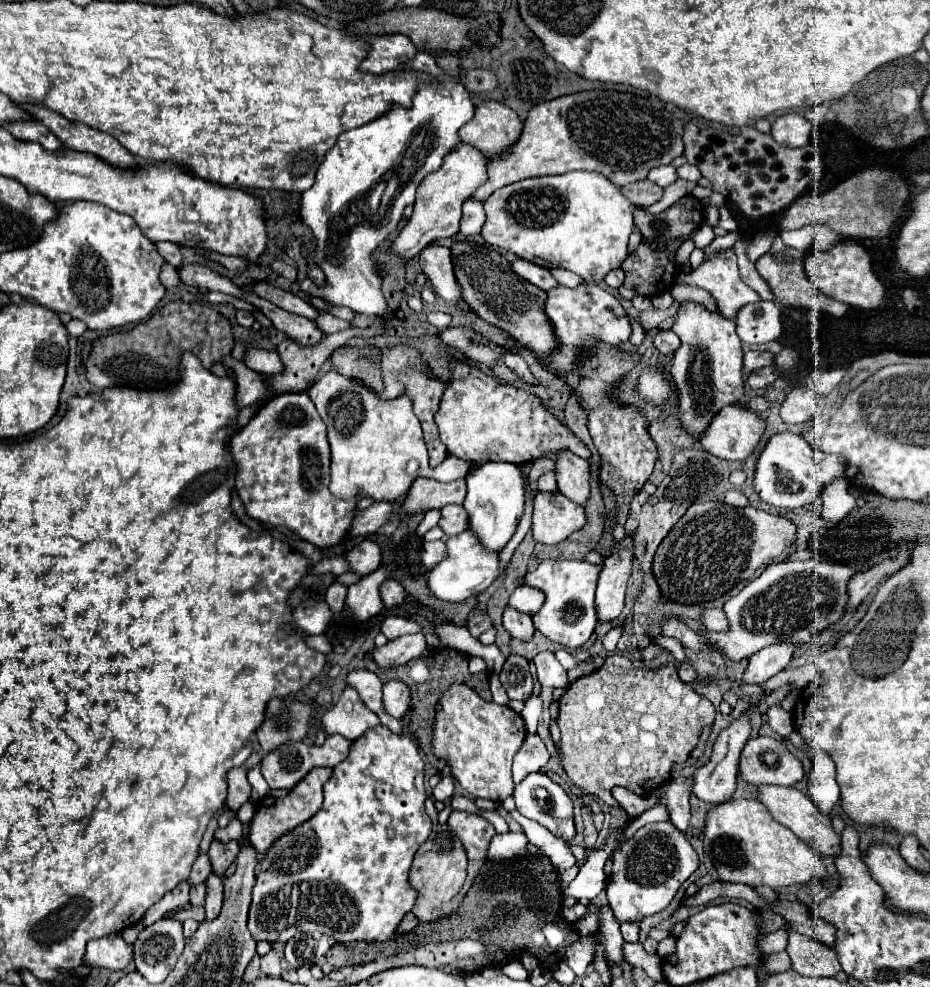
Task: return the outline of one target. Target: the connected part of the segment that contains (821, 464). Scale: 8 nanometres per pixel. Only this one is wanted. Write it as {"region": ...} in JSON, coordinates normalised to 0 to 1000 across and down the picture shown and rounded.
{"region":[[[834,439],[826,445],[822,455],[817,457],[809,487],[813,499],[824,510],[839,516],[856,516],[871,512],[877,504],[882,504],[886,493],[895,485],[905,483],[905,477],[908,477],[908,463],[873,457],[873,453],[862,441]]]}

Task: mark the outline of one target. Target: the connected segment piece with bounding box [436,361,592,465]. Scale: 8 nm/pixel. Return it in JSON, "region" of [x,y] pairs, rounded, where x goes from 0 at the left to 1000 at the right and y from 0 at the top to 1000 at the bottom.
{"region":[[[495,366],[486,368],[486,384],[475,402],[469,431],[484,461],[514,471],[525,467],[557,471],[581,465],[587,459],[600,459],[602,455],[613,455],[626,465],[634,465],[637,461],[634,455],[581,408],[581,404],[553,390],[538,388]]]}

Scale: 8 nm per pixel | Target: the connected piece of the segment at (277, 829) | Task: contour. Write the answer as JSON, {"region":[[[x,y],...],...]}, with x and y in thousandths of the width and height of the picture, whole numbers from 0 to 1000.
{"region":[[[338,777],[333,779],[333,783],[318,795],[314,797],[305,807],[286,807],[277,814],[275,826],[269,834],[267,840],[267,852],[271,854],[271,858],[275,858],[277,866],[282,868],[286,864],[286,860],[308,842],[320,838],[323,834],[327,834],[329,830],[333,830],[344,818],[346,818],[346,795],[355,789],[357,779],[353,777]]]}

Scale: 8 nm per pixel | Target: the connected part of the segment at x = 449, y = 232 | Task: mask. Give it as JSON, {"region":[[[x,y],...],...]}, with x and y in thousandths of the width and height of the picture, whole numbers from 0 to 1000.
{"region":[[[495,145],[488,155],[480,157],[475,171],[471,175],[465,175],[454,183],[447,196],[447,206],[445,206],[445,216],[428,236],[428,240],[422,244],[417,250],[419,256],[432,260],[434,264],[445,262],[458,248],[475,242],[475,240],[488,240],[492,236],[495,228],[495,210],[497,206],[525,181],[523,175],[523,161],[518,159],[516,153],[510,149]]]}

